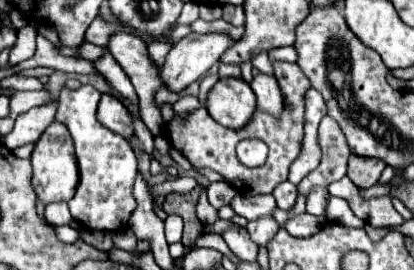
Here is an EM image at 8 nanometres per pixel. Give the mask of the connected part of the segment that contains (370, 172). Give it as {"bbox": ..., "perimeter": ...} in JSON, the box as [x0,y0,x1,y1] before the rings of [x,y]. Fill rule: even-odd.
{"bbox":[348,155,386,187],"perimeter":[[[350,155],[348,159],[348,177],[356,187],[370,187],[380,179],[382,169],[386,163],[376,157],[360,157],[360,155]]]}

